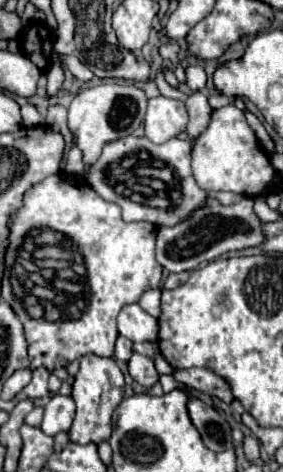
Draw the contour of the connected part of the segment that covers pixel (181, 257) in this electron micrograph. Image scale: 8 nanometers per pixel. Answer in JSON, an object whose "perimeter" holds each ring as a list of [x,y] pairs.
{"perimeter":[[[207,199],[207,207],[195,211],[177,227],[159,227],[157,231],[157,261],[171,273],[193,271],[205,261],[221,257],[227,251],[261,245],[261,221],[253,213],[253,201],[241,199],[237,205],[223,207],[215,199]]]}

